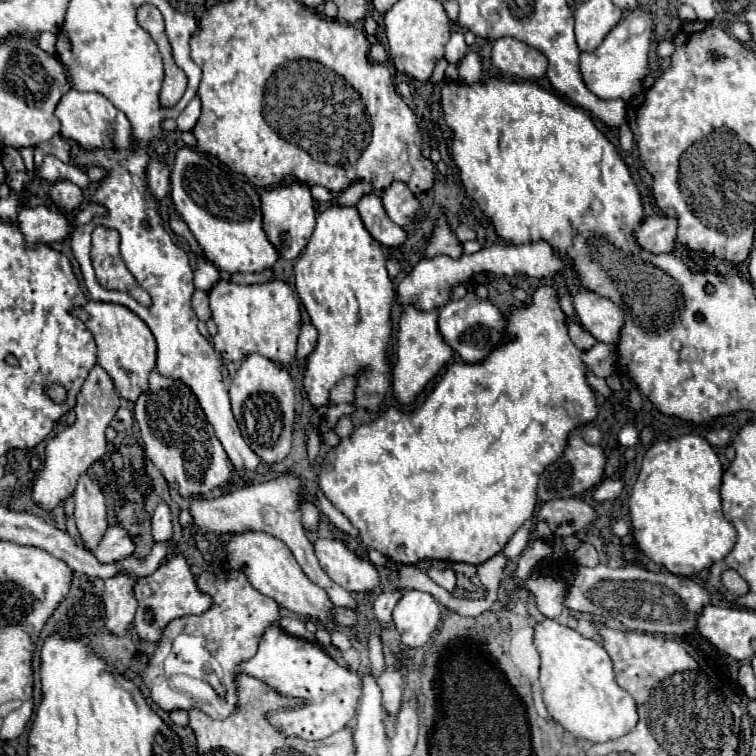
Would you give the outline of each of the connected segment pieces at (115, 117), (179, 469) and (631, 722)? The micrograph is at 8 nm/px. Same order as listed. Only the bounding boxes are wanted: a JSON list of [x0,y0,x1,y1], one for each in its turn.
[[54,87,132,149],[134,371,230,499],[534,619,638,743]]

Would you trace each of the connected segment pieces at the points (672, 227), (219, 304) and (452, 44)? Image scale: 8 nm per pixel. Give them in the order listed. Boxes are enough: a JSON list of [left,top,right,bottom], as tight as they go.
[[636,215,678,253],[210,279,300,367],[446,33,468,63]]

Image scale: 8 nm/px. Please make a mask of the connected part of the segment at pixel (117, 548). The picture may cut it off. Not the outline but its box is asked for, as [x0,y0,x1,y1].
[94,525,136,563]

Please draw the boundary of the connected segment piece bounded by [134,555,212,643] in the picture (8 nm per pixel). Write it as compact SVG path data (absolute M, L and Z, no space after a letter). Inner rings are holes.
M182 555L170 557L152 575L138 579L134 585L134 597L138 601L134 627L138 631L138 637L150 643L156 643L160 639L164 627L172 619L178 619L184 615L202 615L212 605L212 599L198 591L194 575L190 573L190 567Z

